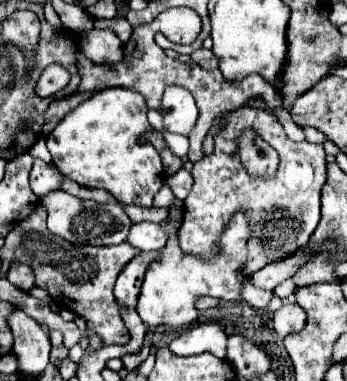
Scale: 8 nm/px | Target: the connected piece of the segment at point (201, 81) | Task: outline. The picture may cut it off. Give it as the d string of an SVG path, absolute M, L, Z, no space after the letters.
M156 23L134 27L132 37L124 45L124 61L120 61L116 65L98 65L80 53L78 55L78 71L80 71L82 83L80 83L78 91L100 91L100 89L108 89L108 87L126 87L126 89L142 93L148 107L160 111L160 97L162 97L162 91L168 83L182 85L182 87L190 89L194 93L194 99L196 99L196 105L200 111L196 127L192 129L192 135L188 135L188 141L190 141L188 159L192 163L196 163L196 159L202 157L202 139L206 137L208 129L212 127L212 121L218 115L244 107L244 101L248 101L254 95L260 95L264 101L268 101L270 109L280 107L280 97L278 97L276 89L272 87L272 83L264 83L264 79L260 79L260 75L248 75L248 79L242 79L240 83L228 83L220 75L218 69L208 73L200 65L196 65L192 59L190 61L176 61L176 59L166 57L164 49L160 49L154 41L156 33L158 33Z

